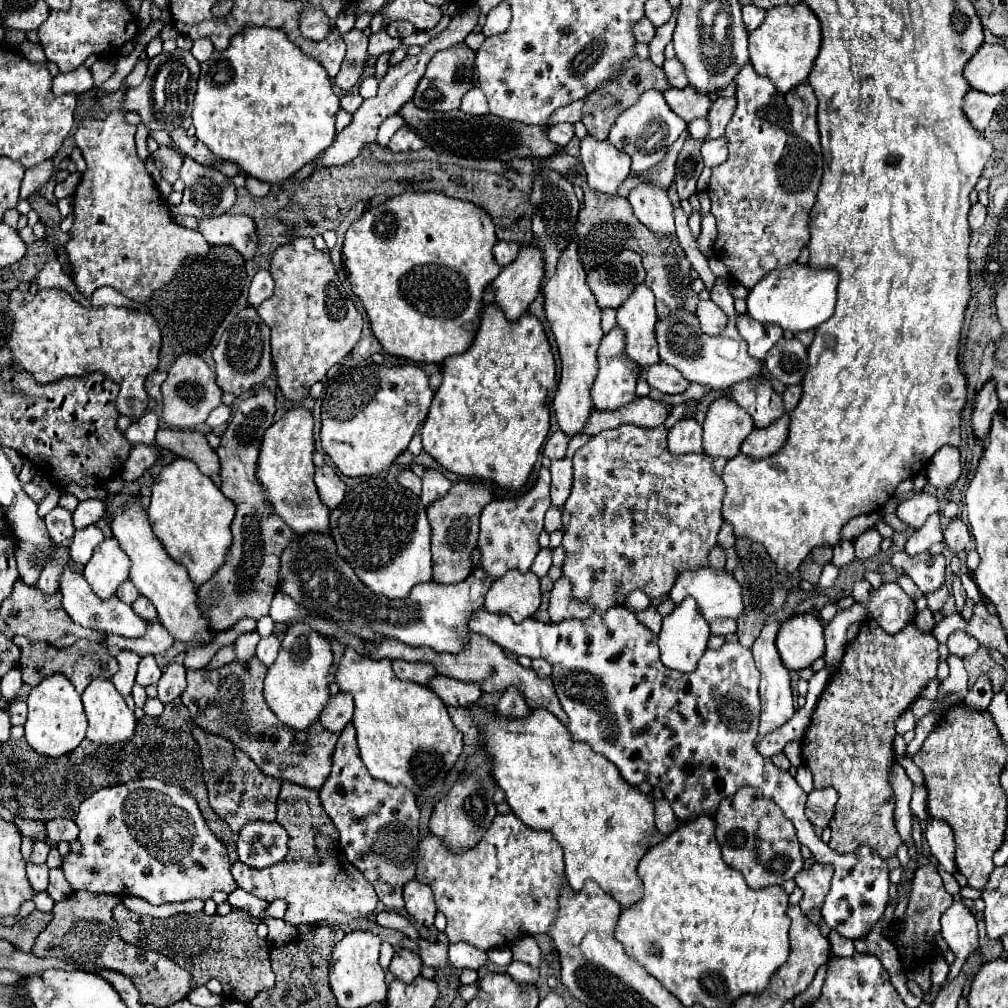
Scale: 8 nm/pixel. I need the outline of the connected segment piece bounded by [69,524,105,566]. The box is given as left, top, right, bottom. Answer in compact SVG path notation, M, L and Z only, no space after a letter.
M93 524L93 526L87 526L87 528L83 528L83 530L77 530L77 532L75 532L75 538L73 538L73 542L71 542L71 548L69 548L69 554L71 554L73 562L75 562L77 566L85 566L85 564L89 562L93 550L95 550L95 546L97 546L103 538L105 538L105 536L103 536L101 528L95 526L95 524Z

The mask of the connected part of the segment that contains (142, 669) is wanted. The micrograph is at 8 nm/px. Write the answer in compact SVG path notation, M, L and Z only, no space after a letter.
M145 656L145 658L141 658L141 662L139 662L139 670L137 670L137 684L141 684L141 686L157 684L159 676L161 676L161 670L159 670L155 658L153 658L153 656Z

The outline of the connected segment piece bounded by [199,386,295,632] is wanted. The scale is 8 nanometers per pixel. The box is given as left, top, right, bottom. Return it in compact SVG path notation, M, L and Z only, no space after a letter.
M259 386L255 396L249 396L239 402L225 434L221 436L221 446L217 448L221 462L221 490L235 502L237 512L231 524L233 544L227 550L223 566L213 574L211 580L199 588L199 606L205 610L211 622L213 632L231 628L239 618L255 618L269 614L271 600L277 592L275 582L279 582L279 558L281 552L295 540L293 530L275 516L271 504L265 502L265 496L255 480L255 464L259 456L259 444L265 430L273 424L275 414L275 396L267 386Z

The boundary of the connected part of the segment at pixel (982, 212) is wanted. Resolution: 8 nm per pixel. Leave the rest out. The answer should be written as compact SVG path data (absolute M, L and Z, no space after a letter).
M979 202L973 204L973 208L971 208L971 212L969 212L969 224L971 224L971 230L973 230L973 232L983 226L985 216L987 216L987 208L985 208L983 204L979 204Z

